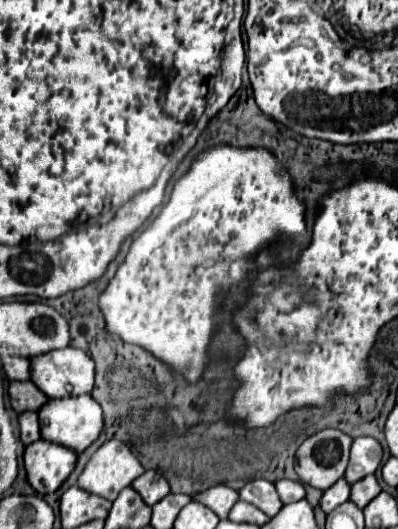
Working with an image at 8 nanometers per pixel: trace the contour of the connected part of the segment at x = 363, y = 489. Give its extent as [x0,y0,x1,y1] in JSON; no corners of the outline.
[352,474,382,508]

